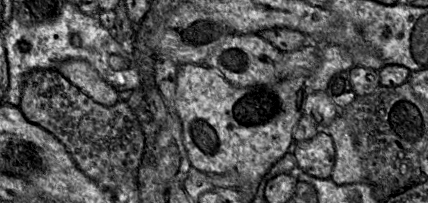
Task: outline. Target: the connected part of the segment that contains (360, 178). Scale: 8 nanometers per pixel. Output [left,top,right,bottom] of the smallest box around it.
[323,114,367,185]

